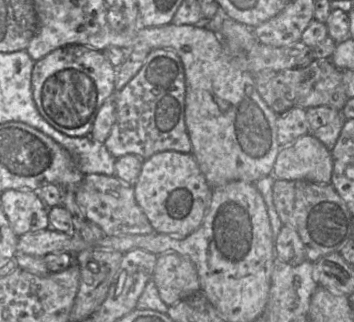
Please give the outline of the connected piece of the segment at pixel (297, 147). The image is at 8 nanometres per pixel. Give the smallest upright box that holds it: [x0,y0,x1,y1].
[272,132,332,184]

